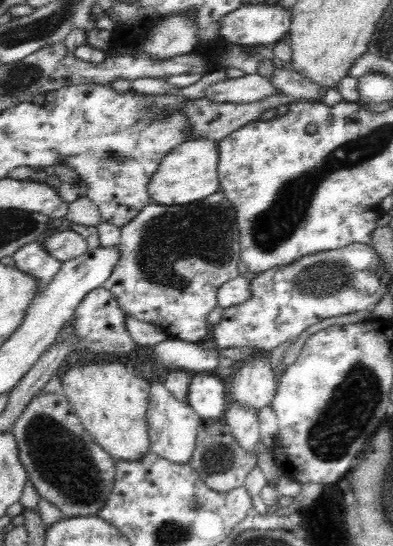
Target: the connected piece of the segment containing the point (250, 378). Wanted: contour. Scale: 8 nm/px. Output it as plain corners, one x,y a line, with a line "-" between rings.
270,356
256,357
244,363
226,380
228,402
259,412
271,404
276,394
276,382
270,367

